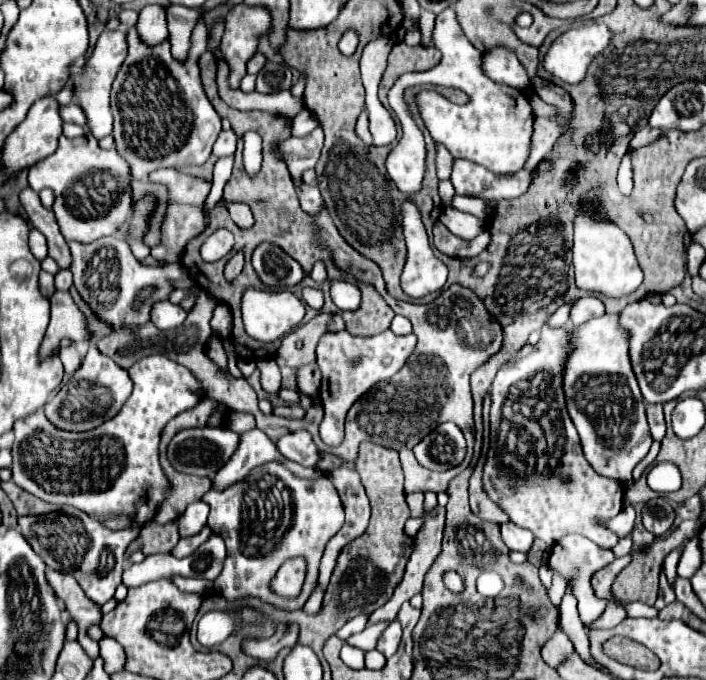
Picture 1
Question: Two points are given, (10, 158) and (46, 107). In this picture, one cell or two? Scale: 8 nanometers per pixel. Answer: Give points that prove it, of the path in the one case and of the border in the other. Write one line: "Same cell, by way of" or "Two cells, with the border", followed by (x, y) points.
Same cell, by way of (24, 153), (37, 112)

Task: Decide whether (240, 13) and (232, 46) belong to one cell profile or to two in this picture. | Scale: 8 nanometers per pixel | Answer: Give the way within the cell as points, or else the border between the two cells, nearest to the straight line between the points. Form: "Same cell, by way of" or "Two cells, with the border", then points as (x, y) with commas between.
Same cell, by way of (234, 29)

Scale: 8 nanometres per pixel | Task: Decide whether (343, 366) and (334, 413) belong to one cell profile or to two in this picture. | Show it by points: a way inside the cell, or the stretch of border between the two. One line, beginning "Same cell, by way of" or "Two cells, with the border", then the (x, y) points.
Same cell, by way of (340, 401)

